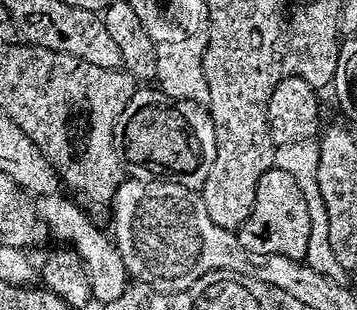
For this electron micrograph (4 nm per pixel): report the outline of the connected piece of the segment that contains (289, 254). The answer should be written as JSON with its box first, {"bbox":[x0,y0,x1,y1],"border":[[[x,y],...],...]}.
{"bbox":[239,168,314,269],"border":[[[269,168],[256,191],[256,205],[239,232],[243,248],[261,258],[274,258],[286,262],[291,268],[307,269],[308,255],[312,252],[314,224],[310,219],[310,204],[305,185],[289,171]]]}

